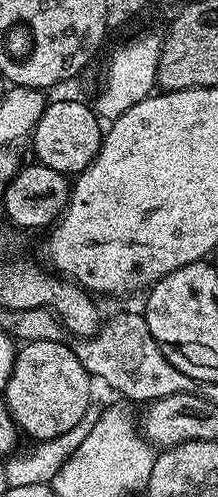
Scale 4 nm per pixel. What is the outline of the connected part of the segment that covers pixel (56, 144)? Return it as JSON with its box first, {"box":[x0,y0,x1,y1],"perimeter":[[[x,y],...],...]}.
{"box":[29,101,104,175],"perimeter":[[[54,101],[45,107],[41,119],[37,119],[37,127],[29,138],[29,144],[35,148],[34,160],[45,167],[53,167],[53,171],[64,175],[78,175],[97,155],[103,142],[104,126],[90,104],[82,105],[79,101]]]}

